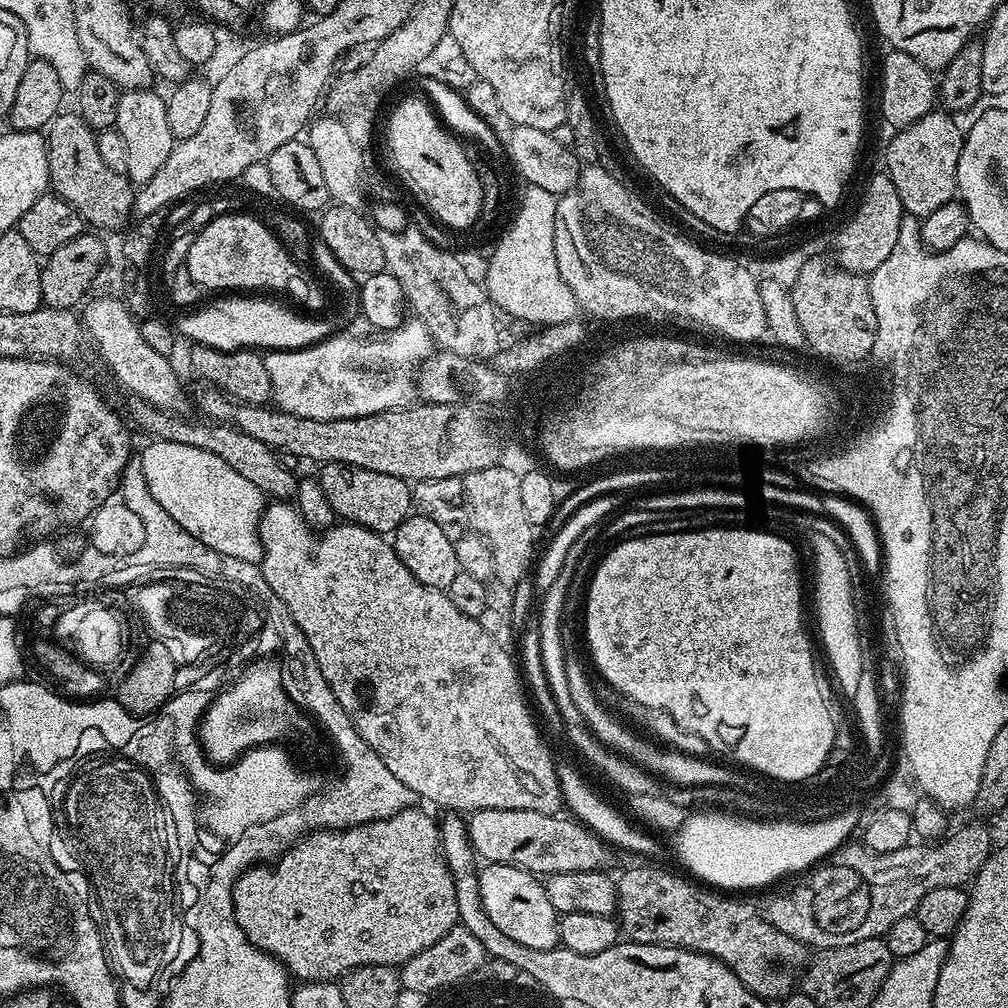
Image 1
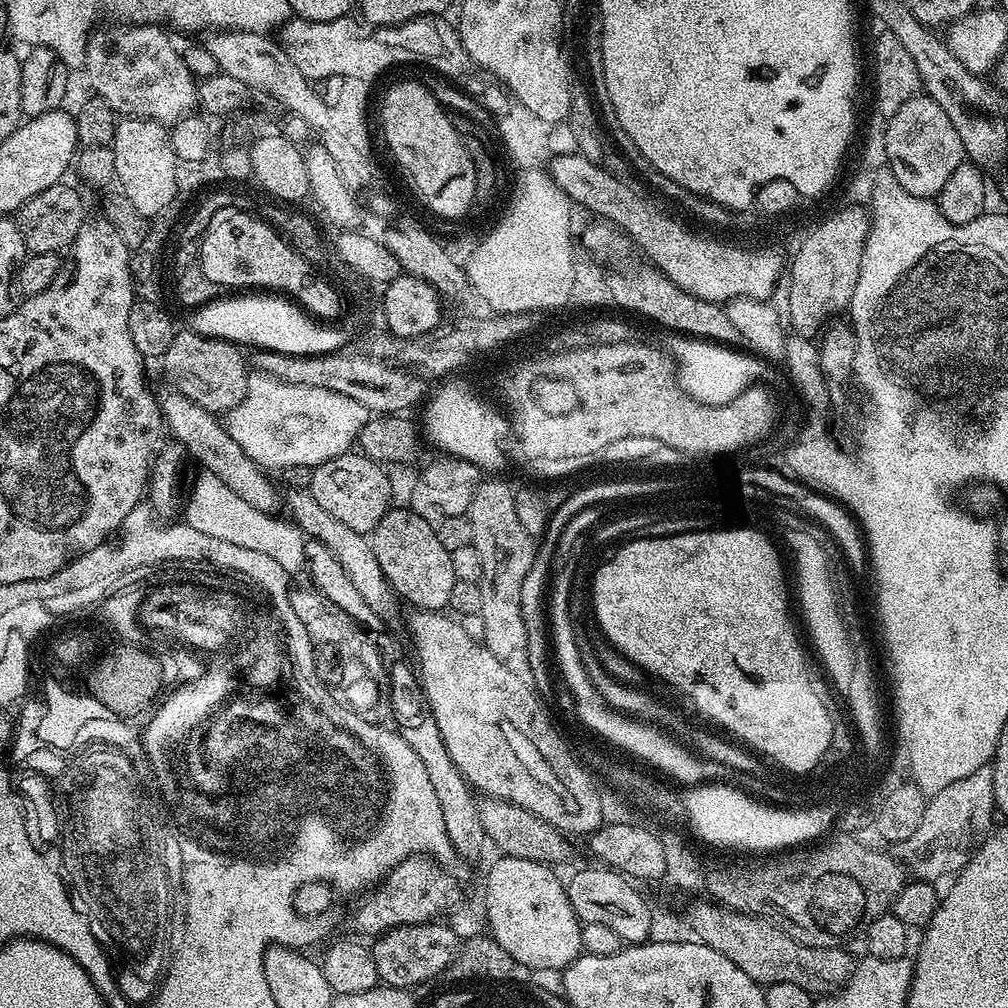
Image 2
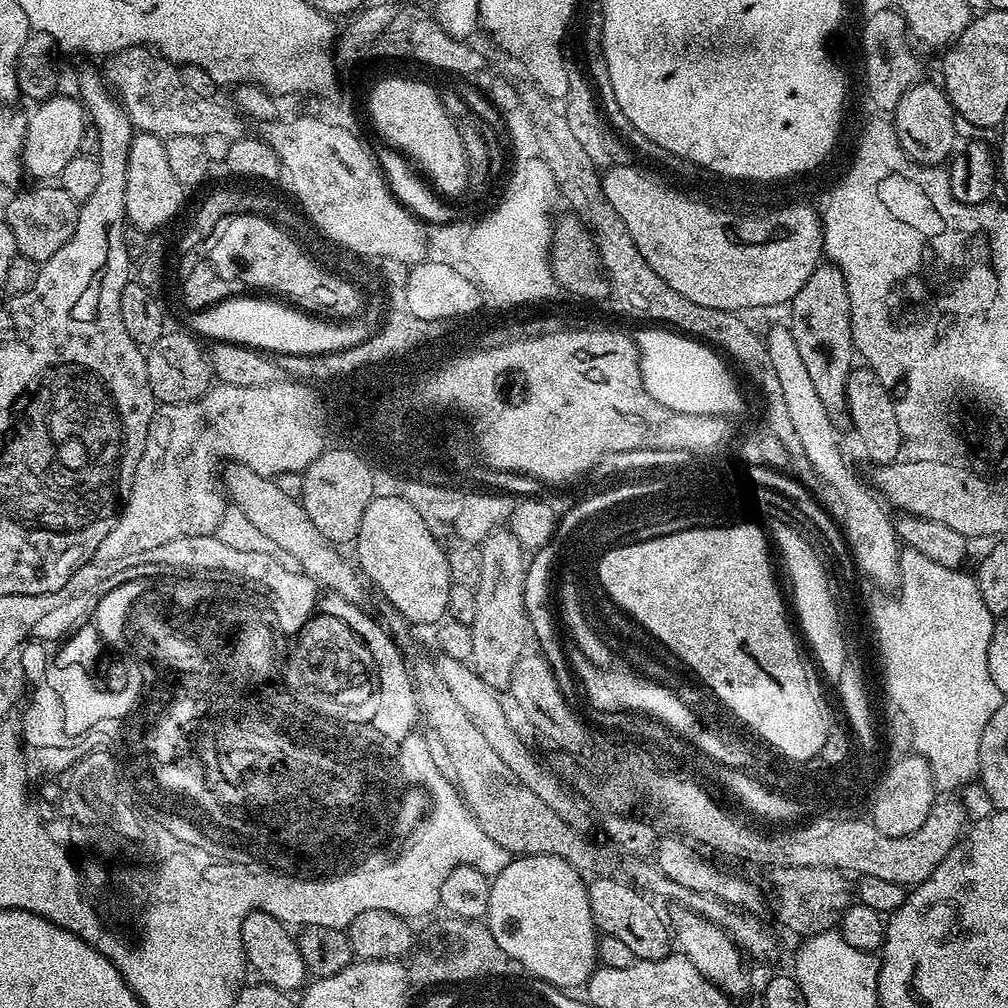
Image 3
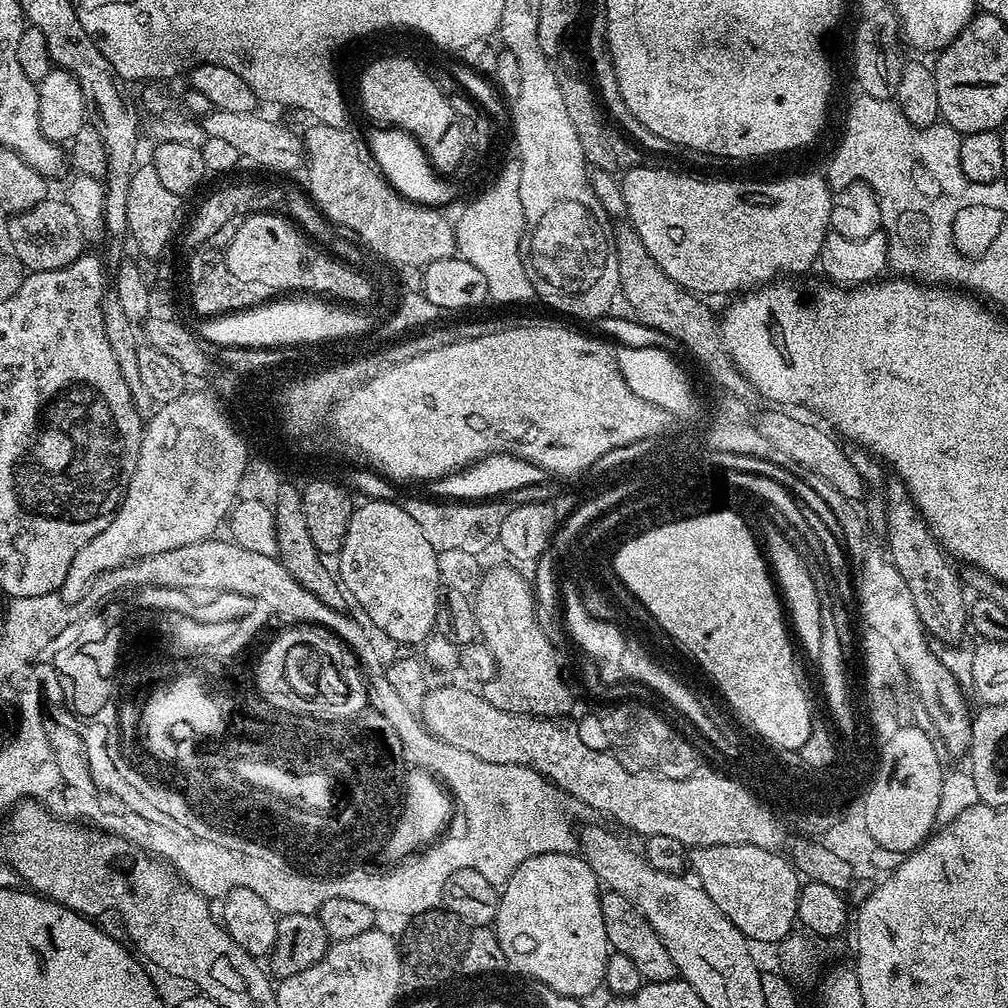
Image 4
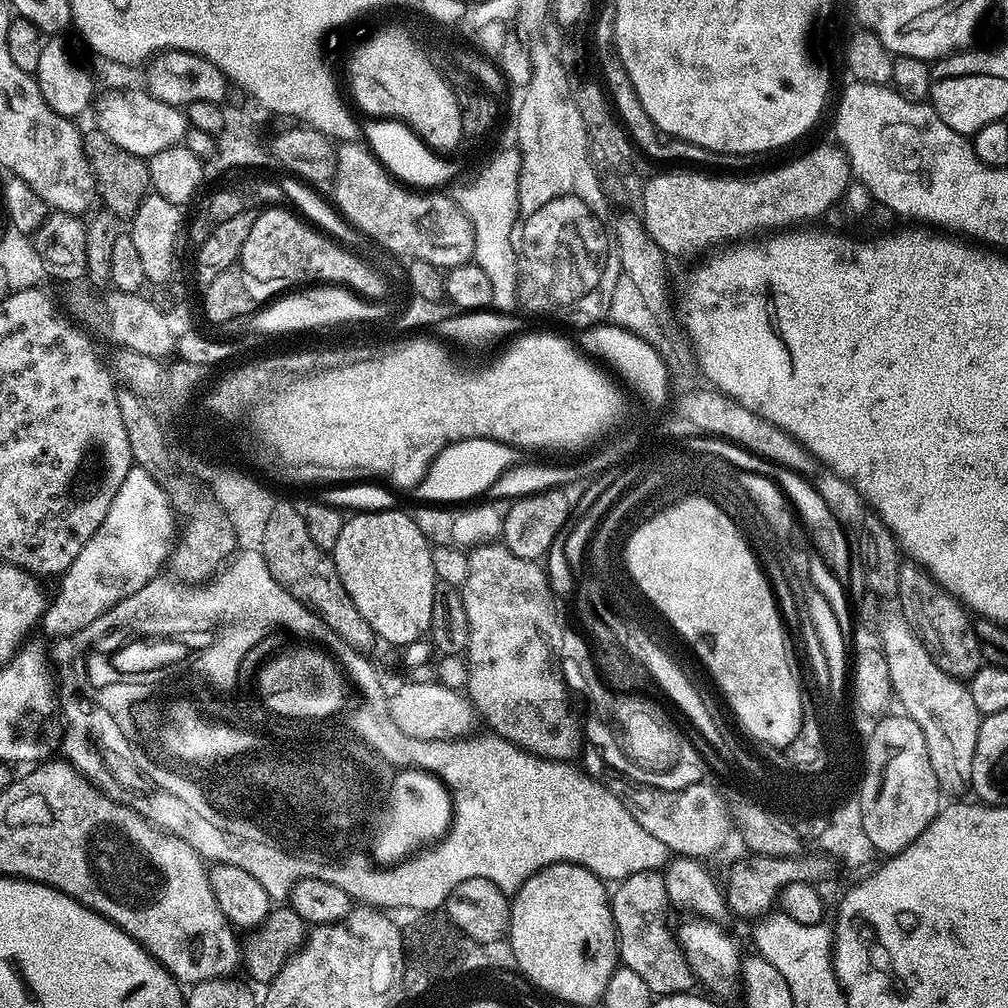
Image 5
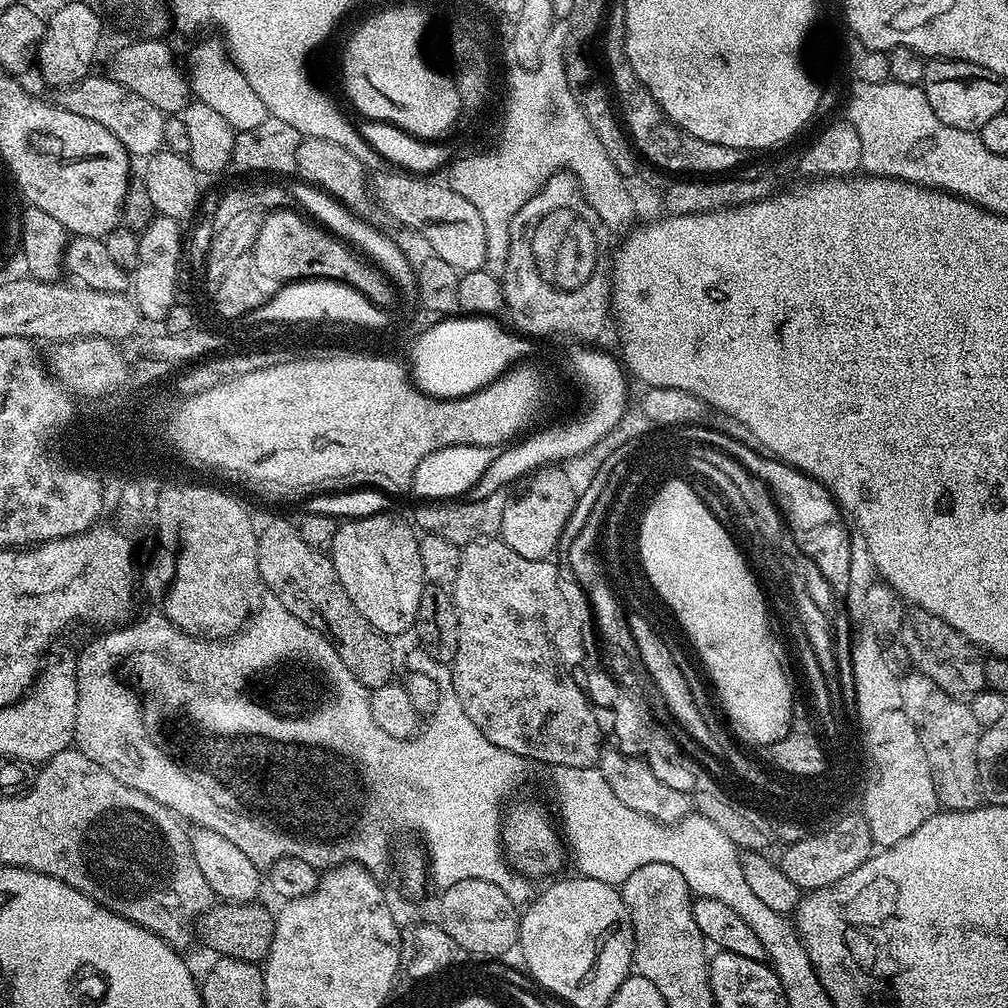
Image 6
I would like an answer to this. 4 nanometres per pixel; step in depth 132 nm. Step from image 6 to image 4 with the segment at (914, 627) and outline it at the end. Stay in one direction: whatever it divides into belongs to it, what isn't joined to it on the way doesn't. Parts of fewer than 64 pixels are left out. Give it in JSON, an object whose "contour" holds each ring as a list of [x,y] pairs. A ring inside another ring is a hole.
{"contour":[[[895,476],[889,477],[882,494],[886,496],[886,552],[898,574],[902,574],[902,578],[908,581],[910,598],[914,598],[914,610],[918,610],[925,633],[932,638],[937,636],[940,640],[958,639],[970,628],[970,600],[960,581],[959,571],[952,569],[953,561],[941,548],[940,541],[932,535],[902,480]]]}

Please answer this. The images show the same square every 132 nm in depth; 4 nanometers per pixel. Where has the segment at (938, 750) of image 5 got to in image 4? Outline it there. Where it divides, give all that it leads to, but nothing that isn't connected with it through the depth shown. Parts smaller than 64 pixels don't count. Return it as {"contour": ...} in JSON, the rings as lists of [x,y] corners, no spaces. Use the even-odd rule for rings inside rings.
{"contour":[[[883,551],[880,552],[872,552],[864,560],[864,569],[860,572],[859,615],[867,613],[871,621],[880,626],[884,636],[891,640],[900,659],[904,660],[911,691],[916,692],[920,699],[920,704],[932,723],[931,731],[938,737],[943,751],[947,755],[949,752],[952,756],[963,757],[972,745],[973,709],[968,709],[968,700],[964,697],[955,674],[936,657],[935,650],[928,645],[930,640],[924,631],[918,610],[914,610],[914,598],[910,598],[908,581],[902,578],[902,574],[898,574],[891,559]]]}

